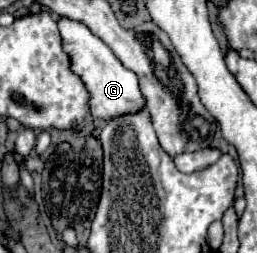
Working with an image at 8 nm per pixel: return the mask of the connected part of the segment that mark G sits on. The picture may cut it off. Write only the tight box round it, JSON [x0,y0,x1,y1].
[59,17,145,121]

